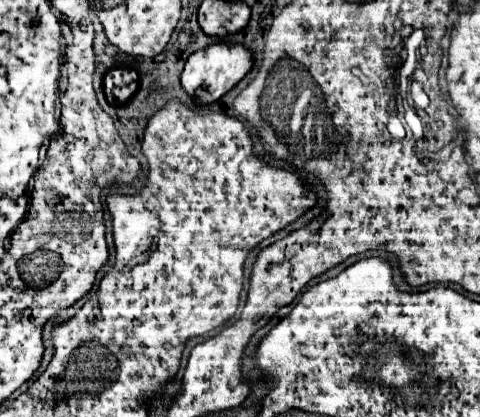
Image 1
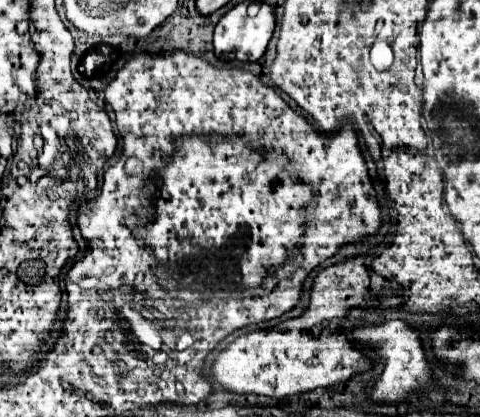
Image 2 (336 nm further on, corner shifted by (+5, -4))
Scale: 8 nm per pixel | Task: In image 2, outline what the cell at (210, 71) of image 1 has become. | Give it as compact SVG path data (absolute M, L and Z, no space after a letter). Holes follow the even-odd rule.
M239 2L235 8L231 8L215 26L215 38L213 38L213 46L215 46L215 54L223 56L227 52L235 52L235 58L241 62L257 62L263 54L265 48L271 40L271 34L275 30L275 10L269 4L263 4L259 14L255 18L247 16L247 2Z

